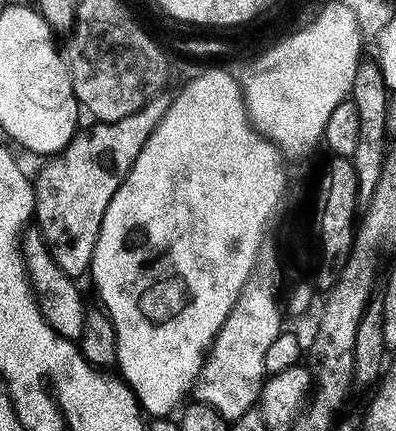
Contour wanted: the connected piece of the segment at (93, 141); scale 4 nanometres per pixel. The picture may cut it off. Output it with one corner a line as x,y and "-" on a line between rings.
159,92
149,98
132,116
124,116
124,120
115,122
94,122
90,127
79,129
74,139
60,151
59,154
47,157
38,175
33,175
32,185
34,187
34,218
37,229
42,231
42,239
47,248
52,252
56,264
60,264
62,271
75,280
81,279
89,271
92,252
96,248
98,233
104,220
104,212
116,196
116,188
122,183
126,173
132,168
136,156
144,148
148,136
160,124
160,120
168,112
172,98
166,92

